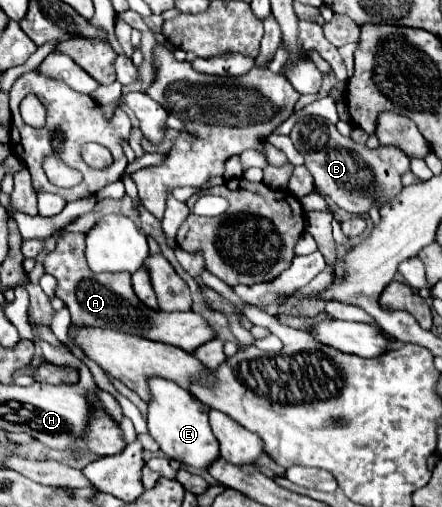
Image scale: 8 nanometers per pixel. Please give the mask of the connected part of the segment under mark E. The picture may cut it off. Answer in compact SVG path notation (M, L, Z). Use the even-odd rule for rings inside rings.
M149 377L151 401L147 409L147 425L151 437L159 443L165 457L191 467L209 467L219 457L219 443L209 427L209 407L199 403L195 395L163 377Z

